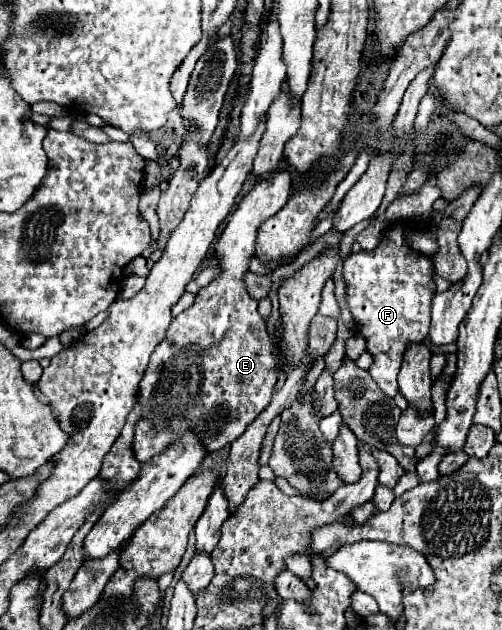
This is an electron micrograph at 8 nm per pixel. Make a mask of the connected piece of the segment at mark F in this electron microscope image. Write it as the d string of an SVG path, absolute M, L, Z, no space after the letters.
M393 222L375 250L349 254L343 262L343 282L355 330L367 340L367 352L373 356L367 372L391 398L399 392L397 374L407 346L423 342L429 334L431 298L437 288L433 282L433 260L415 252L405 240L407 232L421 232L423 228L419 222Z

